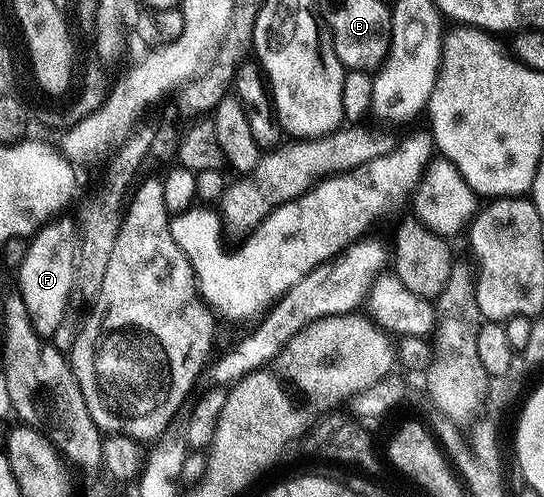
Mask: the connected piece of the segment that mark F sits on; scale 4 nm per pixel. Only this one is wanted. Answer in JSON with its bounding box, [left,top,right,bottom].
[16,214,79,338]

